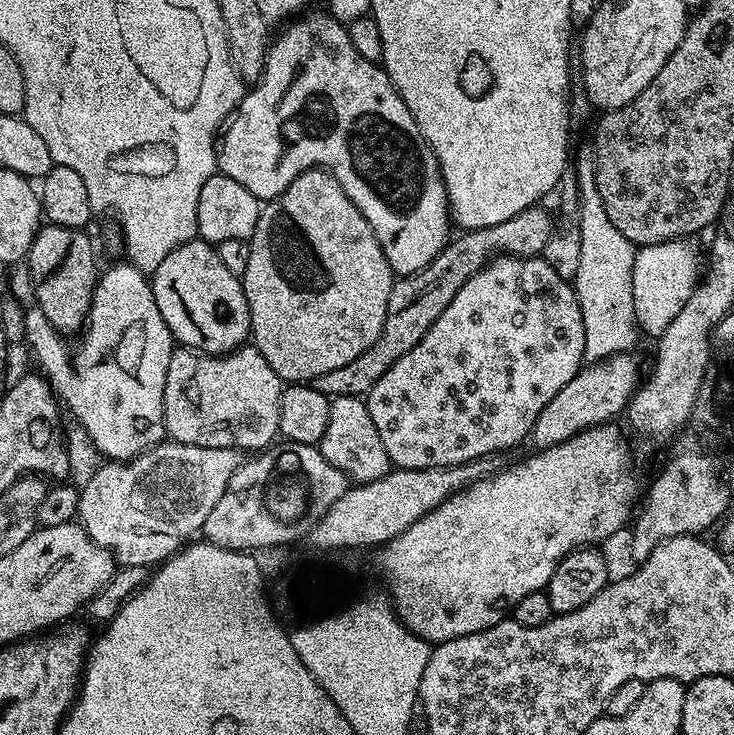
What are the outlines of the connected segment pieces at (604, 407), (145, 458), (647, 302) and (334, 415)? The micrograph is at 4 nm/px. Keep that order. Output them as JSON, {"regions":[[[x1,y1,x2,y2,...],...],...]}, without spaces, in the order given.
{"regions":[[[618,352,615,356,581,367,580,373,570,378,570,382,566,382,566,386,562,386,562,390,558,390,546,406,542,406,542,414,538,414,532,427,531,447,539,450,558,446,558,442,566,442,574,434,593,428,595,424,615,421,615,416,627,409,633,394,640,387,641,379,642,368,640,372,639,362,628,352]],[[169,439,167,442,155,444,152,448,146,449,140,456,135,456,132,460,123,462,104,462,104,465,89,478,80,488,80,501,78,502,78,510,76,515,78,523,86,530,86,534,90,534,90,538,98,545,102,546,108,553,116,559,117,565,121,568,126,566,142,566,151,569,153,566,159,566,168,559,169,556,176,555,181,547,187,545,193,539,192,536,201,531,209,516,210,510,214,510,214,502,218,502,218,498,222,498,222,490,226,490,226,486,230,482,230,478,234,478,234,470,238,470,242,463,242,452,239,448,207,448,206,446,190,446,189,444,180,444,177,440]],[[683,239,645,244,635,249,630,260,630,312,634,324,651,338,658,338,678,318,678,310,686,306,686,298,698,283,696,252]],[[337,396,332,400,330,422,326,422,326,434,322,434,318,447,326,462,330,462,330,466,342,470,342,474,356,484,374,482,394,468,391,458,386,454,386,446,382,446,382,438,378,438,378,429,374,427,374,421,370,418,368,405,359,396]]]}

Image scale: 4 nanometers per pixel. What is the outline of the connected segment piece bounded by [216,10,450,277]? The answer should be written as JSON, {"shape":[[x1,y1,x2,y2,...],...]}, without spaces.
{"shape":[[321,10,321,12,305,11,297,15,295,19,287,25,288,29,280,37,271,41,266,66,262,78,252,87,249,87,236,106,236,111,228,117,226,123,218,133,218,143,216,145,216,166,219,175,234,178,241,186,246,186,254,198,261,202,274,200,290,186,292,177,302,174,311,168,322,168,328,172,346,190,346,198,362,210,362,218,370,222,370,230,374,230,374,238,378,238,378,246,382,246,382,254,386,254,386,262,391,266,393,273,397,277,409,276,418,270,422,270,431,262,439,252,443,252,444,245,450,239,448,224,450,225,450,209,448,207,448,195,444,179,440,173,440,167,436,161,436,155,432,153,432,147,426,142,422,130,418,130,418,122,414,122,414,114,406,110,406,102,398,94,398,90,390,82,390,78,384,72,379,63,367,60,358,49,352,45,352,36,347,27,339,20,332,17,331,12]]}

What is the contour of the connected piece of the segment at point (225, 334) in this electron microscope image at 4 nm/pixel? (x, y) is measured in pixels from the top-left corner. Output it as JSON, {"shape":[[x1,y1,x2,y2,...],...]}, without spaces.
{"shape":[[197,238,170,250,158,270,150,273,150,283,154,302,158,302,158,310,177,345,210,356,222,356,225,352,235,352,249,339,252,330,250,306,246,302,241,277,230,274,230,270,222,266,222,258,218,258,215,247,207,240]]}

